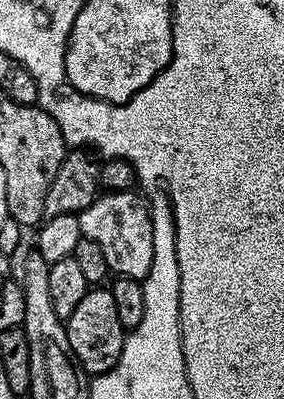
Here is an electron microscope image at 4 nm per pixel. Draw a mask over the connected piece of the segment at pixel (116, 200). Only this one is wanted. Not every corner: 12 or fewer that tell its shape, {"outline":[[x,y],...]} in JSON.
{"outline":[[104,192],[78,217],[115,277],[147,278],[153,223],[138,192]]}

